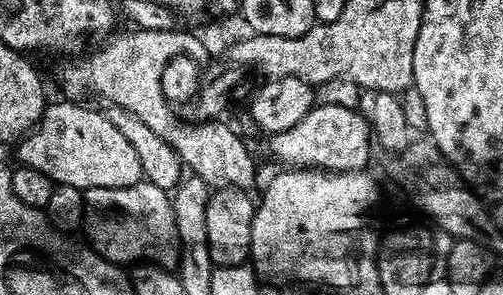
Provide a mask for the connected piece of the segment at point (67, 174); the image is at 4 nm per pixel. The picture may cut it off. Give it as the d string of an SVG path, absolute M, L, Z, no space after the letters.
M77 101L50 102L41 115L41 122L16 144L18 164L45 174L54 184L75 185L82 189L91 187L130 187L142 182L142 173L135 148L111 125L111 121L100 110L81 107Z

